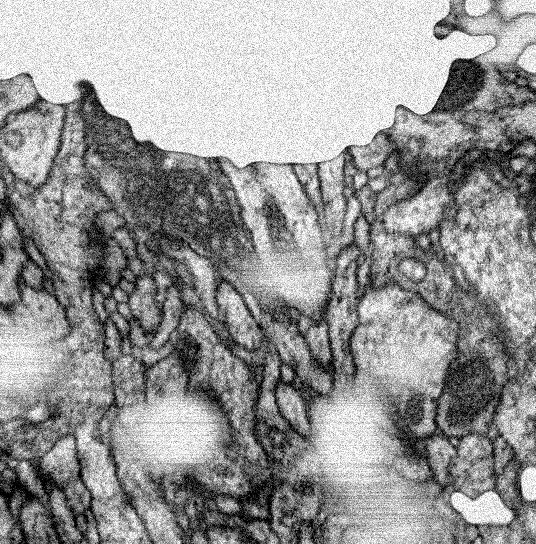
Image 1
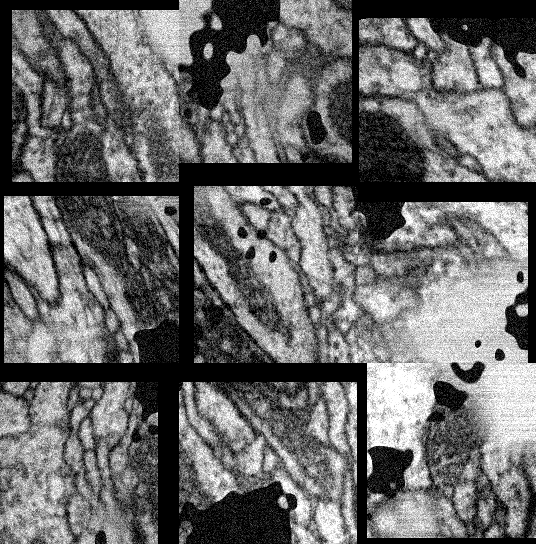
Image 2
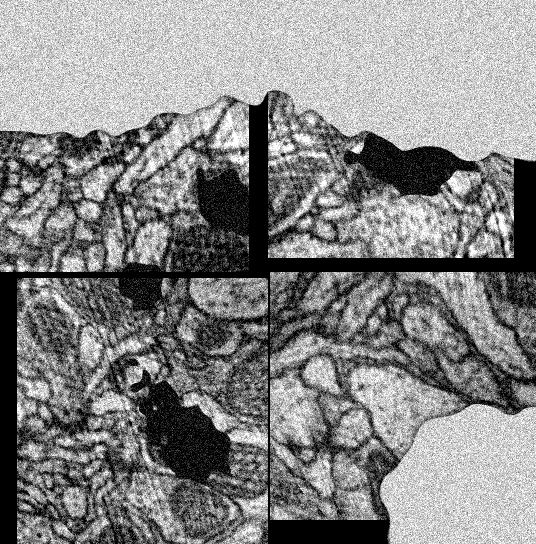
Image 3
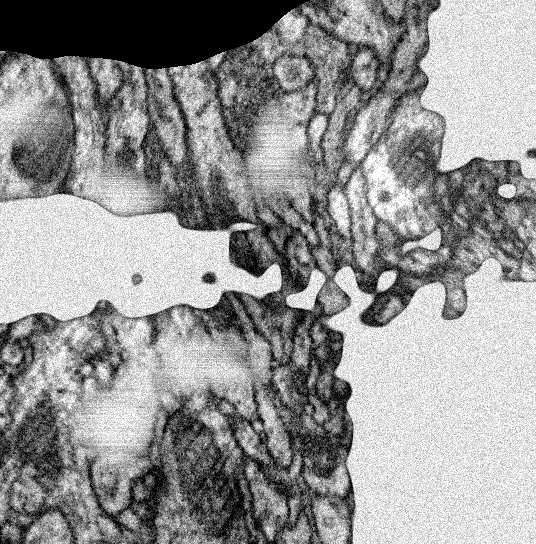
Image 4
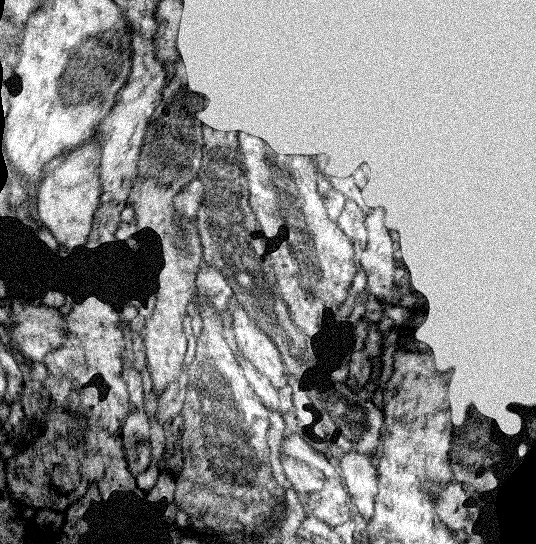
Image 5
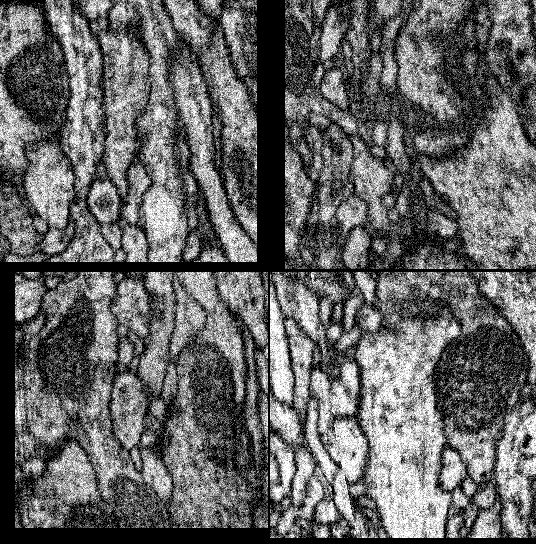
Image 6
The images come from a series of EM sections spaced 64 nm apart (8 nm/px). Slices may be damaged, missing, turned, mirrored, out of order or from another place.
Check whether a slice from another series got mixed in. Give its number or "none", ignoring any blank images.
3

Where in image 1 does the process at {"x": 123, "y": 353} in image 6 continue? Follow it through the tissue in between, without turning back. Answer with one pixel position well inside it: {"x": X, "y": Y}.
{"x": 113, "y": 339}

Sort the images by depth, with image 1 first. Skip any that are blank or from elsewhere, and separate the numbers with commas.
1, 2, 5, 4, 6

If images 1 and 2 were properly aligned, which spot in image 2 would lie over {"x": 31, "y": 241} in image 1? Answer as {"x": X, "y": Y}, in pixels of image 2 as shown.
{"x": 55, "y": 352}

